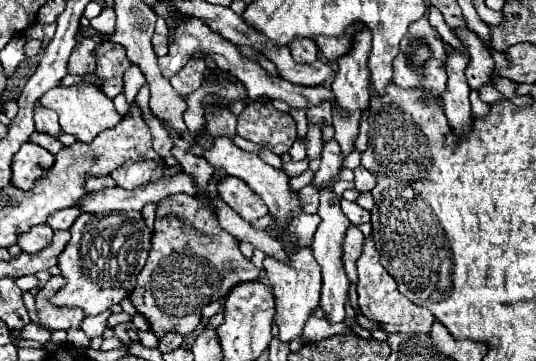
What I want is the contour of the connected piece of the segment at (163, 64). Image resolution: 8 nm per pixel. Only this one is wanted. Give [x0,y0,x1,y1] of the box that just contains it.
[159,20,333,110]

